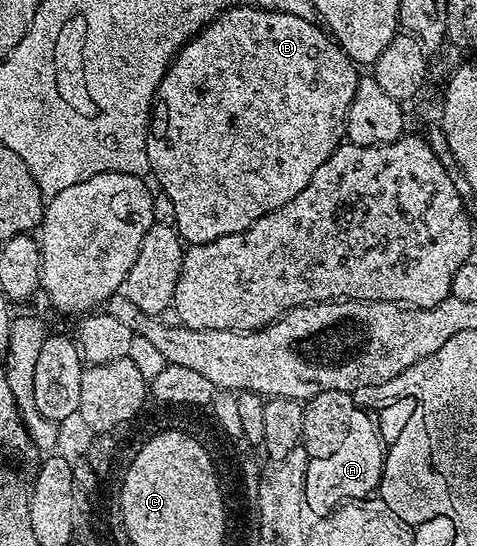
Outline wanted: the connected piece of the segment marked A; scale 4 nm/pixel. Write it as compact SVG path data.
M359 409L354 413L354 422L350 422L350 438L346 438L346 446L338 446L338 450L320 454L316 459L307 459L305 499L310 514L323 518L345 501L359 501L369 497L379 487L383 465L382 440L371 429L365 409Z

